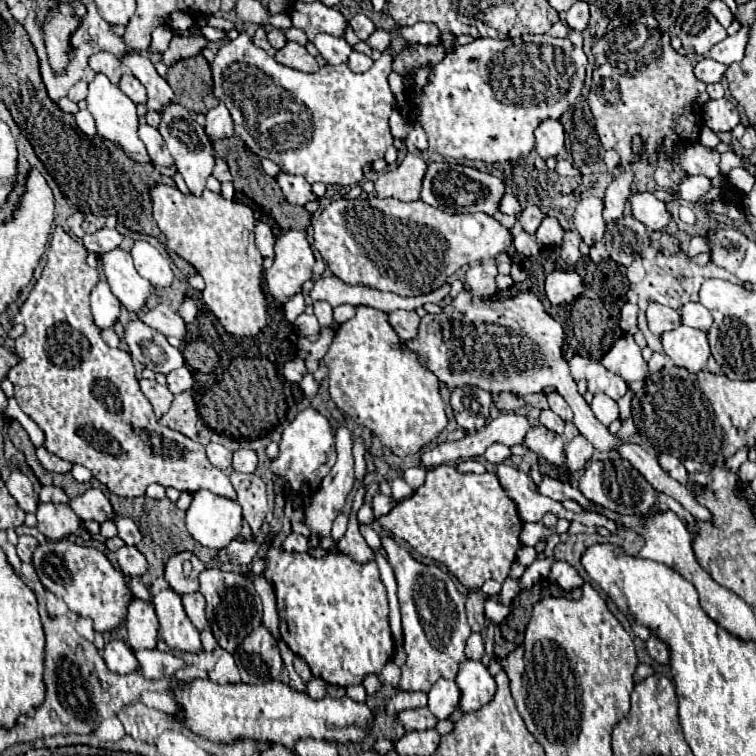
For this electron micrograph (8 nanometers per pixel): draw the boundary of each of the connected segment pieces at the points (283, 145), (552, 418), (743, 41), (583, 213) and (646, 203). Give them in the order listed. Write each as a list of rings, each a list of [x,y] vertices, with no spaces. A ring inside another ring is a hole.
[[[239,32],[235,40],[229,40],[219,48],[211,64],[215,96],[229,108],[235,120],[235,134],[257,156],[273,160],[285,174],[301,174],[309,184],[323,182],[327,186],[355,186],[365,178],[363,166],[383,158],[385,150],[393,144],[387,124],[395,108],[395,96],[387,82],[393,62],[391,52],[391,46],[387,46],[381,58],[363,74],[351,72],[345,64],[327,64],[315,74],[303,74],[275,62],[257,48],[245,32]]]
[[[545,408],[545,410],[541,410],[541,416],[539,416],[539,422],[545,426],[545,428],[549,428],[549,430],[553,430],[553,432],[557,432],[557,434],[563,434],[563,428],[565,428],[565,422],[553,412],[553,410],[549,410],[549,408]]]
[[[741,28],[737,34],[733,36],[727,36],[723,42],[717,42],[709,52],[707,56],[729,66],[733,62],[741,62],[743,60],[743,54],[745,54],[745,48],[747,44],[747,28]]]
[[[583,198],[573,214],[573,224],[575,224],[575,230],[579,232],[581,240],[585,244],[595,244],[597,240],[603,238],[605,234],[605,222],[603,222],[603,200],[599,198]]]
[[[631,192],[627,198],[631,204],[631,214],[641,224],[645,224],[647,230],[665,230],[669,222],[669,212],[661,200],[657,200],[651,192]]]

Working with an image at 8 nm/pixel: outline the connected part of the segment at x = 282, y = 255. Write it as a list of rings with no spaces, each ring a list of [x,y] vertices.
[[[289,230],[275,242],[273,266],[265,272],[265,288],[279,302],[285,304],[291,296],[301,292],[301,286],[311,278],[315,264],[313,250],[305,232]]]

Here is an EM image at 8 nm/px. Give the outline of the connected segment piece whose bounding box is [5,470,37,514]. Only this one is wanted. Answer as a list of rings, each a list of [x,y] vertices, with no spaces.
[[[15,470],[15,472],[11,472],[11,476],[9,476],[9,480],[7,480],[5,484],[7,484],[9,494],[17,500],[17,504],[19,504],[27,514],[35,514],[35,510],[37,510],[37,496],[35,496],[35,492],[33,492],[31,480],[29,480],[23,472]]]

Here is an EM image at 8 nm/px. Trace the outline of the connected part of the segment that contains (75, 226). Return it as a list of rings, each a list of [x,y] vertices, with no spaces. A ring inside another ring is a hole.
[[[75,212],[73,216],[69,216],[69,220],[67,220],[67,224],[69,224],[69,228],[71,228],[71,232],[75,234],[75,236],[79,236],[79,238],[83,238],[85,236],[85,232],[83,232],[83,228],[81,228],[81,222],[83,222],[83,214],[81,212]]]

